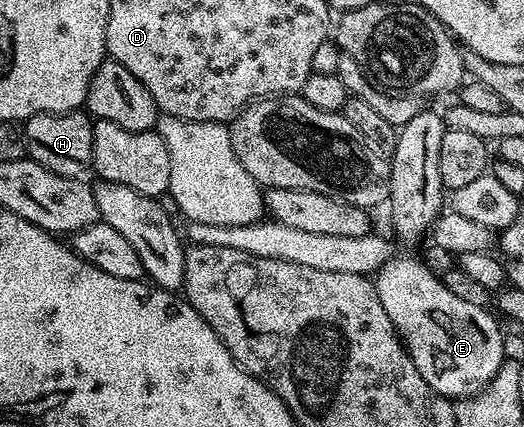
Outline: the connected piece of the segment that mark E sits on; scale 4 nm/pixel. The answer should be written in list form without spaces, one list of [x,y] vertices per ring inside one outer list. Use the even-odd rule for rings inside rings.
[[[393,256],[375,274],[376,294],[400,334],[414,367],[435,393],[449,399],[471,398],[484,391],[506,360],[500,325],[485,306],[468,303],[444,286],[412,257]]]

